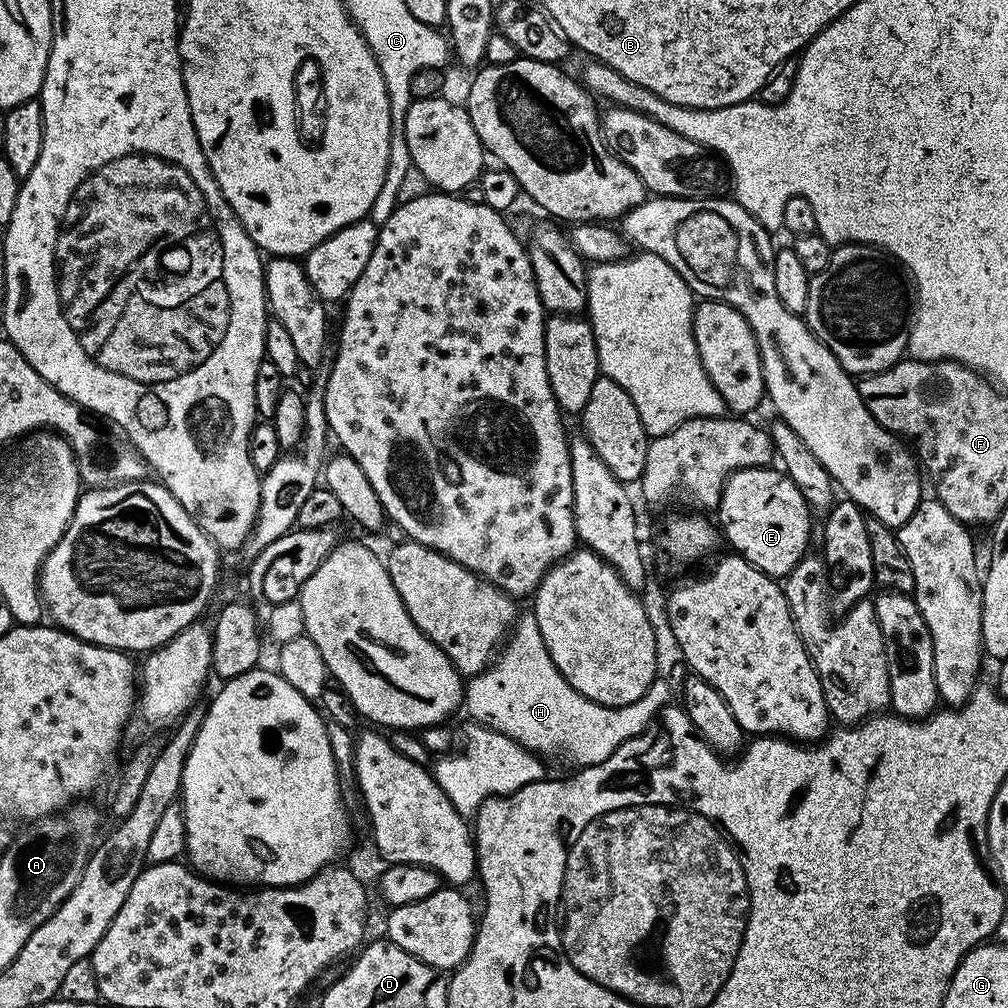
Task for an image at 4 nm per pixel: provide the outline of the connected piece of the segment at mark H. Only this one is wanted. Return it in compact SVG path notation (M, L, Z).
M528 614L517 619L508 639L504 641L492 663L467 681L463 707L466 712L468 708L468 716L473 721L508 736L532 753L544 758L565 756L570 763L576 764L572 766L587 766L606 762L606 758L610 758L614 750L622 746L622 742L642 734L642 730L646 730L649 722L660 713L669 700L667 686L663 684L663 679L657 678L650 690L646 690L646 694L642 694L638 702L630 702L630 706L607 708L598 702L590 702L585 696L578 694L578 690L574 690L574 686L570 686L566 678L562 678L558 666L554 666L554 658L550 658L550 650L546 650L546 642L542 642L542 630L538 630L535 615Z

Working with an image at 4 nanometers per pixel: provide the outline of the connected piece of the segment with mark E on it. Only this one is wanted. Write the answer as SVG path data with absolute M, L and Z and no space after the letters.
M765 466L762 468L743 468L738 470L726 482L722 490L722 498L718 509L718 528L723 539L735 555L741 556L746 562L750 562L758 570L762 570L773 578L783 578L798 566L800 559L809 551L808 535L812 532L812 520L808 503L798 494L798 486L790 482L790 478L783 471L775 467Z

